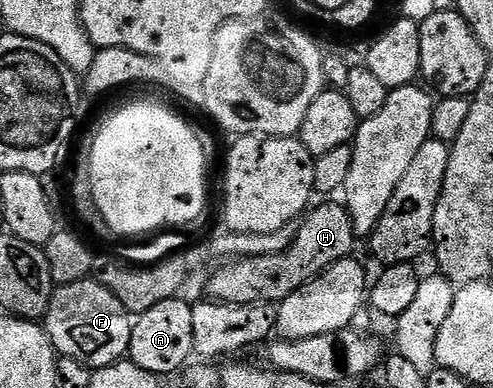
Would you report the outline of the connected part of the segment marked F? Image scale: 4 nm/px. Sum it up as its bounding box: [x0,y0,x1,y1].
[44,277,132,369]

